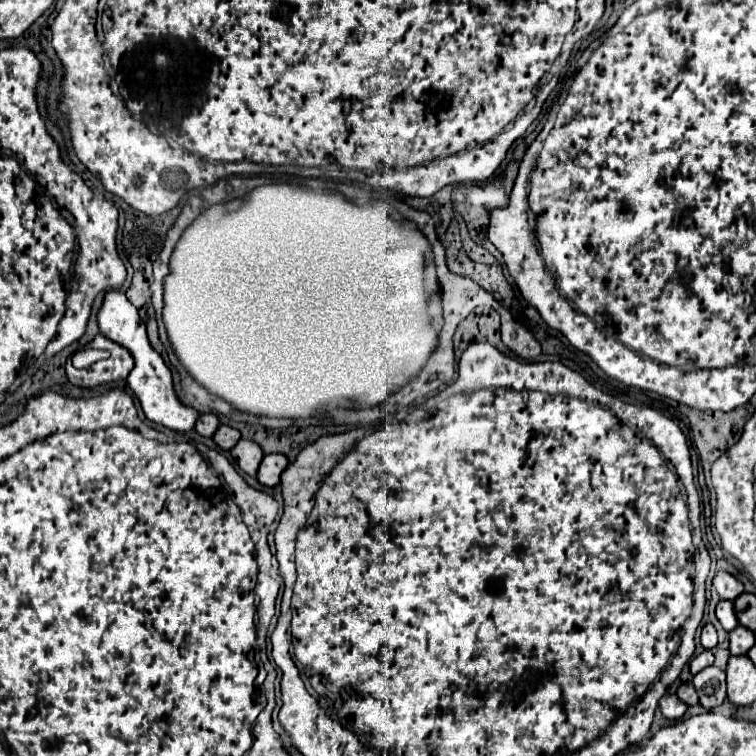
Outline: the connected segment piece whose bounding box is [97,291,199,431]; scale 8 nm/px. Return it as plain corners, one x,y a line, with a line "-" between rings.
107,291
105,293
103,305
97,313
97,321
99,321
101,333
105,337
109,337
111,341
127,347
131,351
133,359
135,359
135,367
129,373
127,383
133,389
133,393
137,395
145,417
153,423
161,423
161,425
165,425
169,429
175,429
175,431
191,431
195,427
195,421
197,421
199,413
193,407
183,405
179,401
179,397
175,393
175,387
173,387
171,369
165,365
163,357
151,347
151,343
147,339
147,329
141,323
141,317
139,317
137,309
129,303
129,299
125,297
123,291

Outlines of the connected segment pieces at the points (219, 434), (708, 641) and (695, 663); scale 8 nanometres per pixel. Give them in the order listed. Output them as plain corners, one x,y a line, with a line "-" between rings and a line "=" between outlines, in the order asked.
219,425
217,431
213,433
213,441
225,451
229,451
239,439
241,439
241,433
229,425
=
705,623
703,631
701,631
701,645
705,649
713,649
717,645
717,631
715,631
715,627
711,623
=
703,651
701,655
693,657
691,663
689,663
689,671
691,671
691,675
697,675
701,669
713,665
713,659
715,659
715,657
713,657
713,651

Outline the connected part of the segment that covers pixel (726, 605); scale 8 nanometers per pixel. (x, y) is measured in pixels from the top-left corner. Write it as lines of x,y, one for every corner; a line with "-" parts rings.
719,601
717,607
715,607
715,613
717,613
717,619
727,633
733,631
739,625
735,609
733,609
733,601

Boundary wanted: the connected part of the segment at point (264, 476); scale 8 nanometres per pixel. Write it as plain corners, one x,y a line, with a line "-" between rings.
271,453
271,455
265,455
263,461
261,461
261,467
257,469
257,481
261,485
267,485
267,487
273,487
279,483
279,477
281,473
285,471
285,467
289,465
287,457
281,455
281,453

